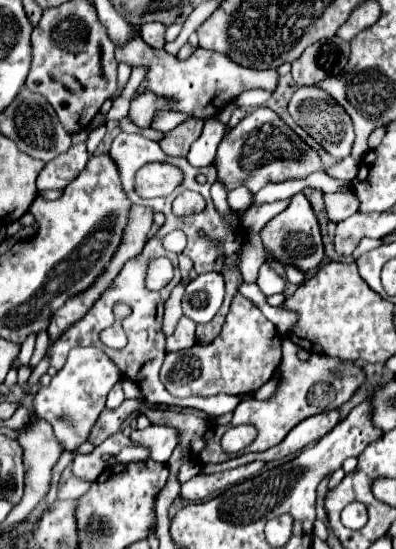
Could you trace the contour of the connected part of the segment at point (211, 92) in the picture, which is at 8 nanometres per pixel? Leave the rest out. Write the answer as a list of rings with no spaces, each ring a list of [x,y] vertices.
[[[136,26],[132,32],[132,38],[128,42],[116,46],[116,60],[128,62],[130,66],[140,66],[140,64],[148,66],[148,74],[138,90],[146,88],[158,96],[174,98],[174,100],[178,100],[176,110],[190,112],[196,118],[210,118],[212,114],[218,114],[230,100],[234,100],[244,90],[250,90],[250,88],[274,90],[276,80],[278,80],[276,70],[256,72],[250,68],[242,68],[242,66],[236,66],[236,62],[228,60],[226,56],[220,56],[218,52],[208,52],[202,48],[198,48],[188,60],[180,62],[176,56],[166,54],[164,50],[154,50],[152,46],[146,46],[146,42],[142,42]]]

